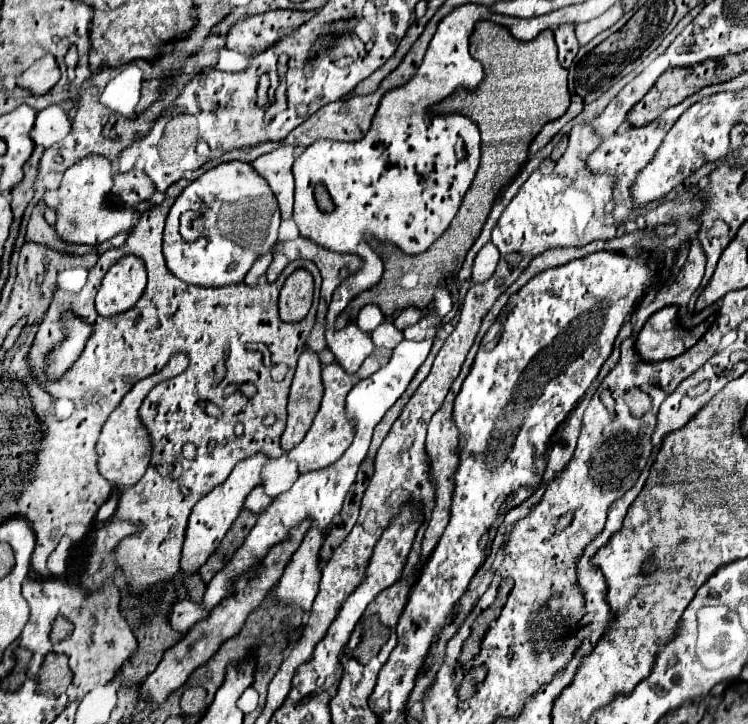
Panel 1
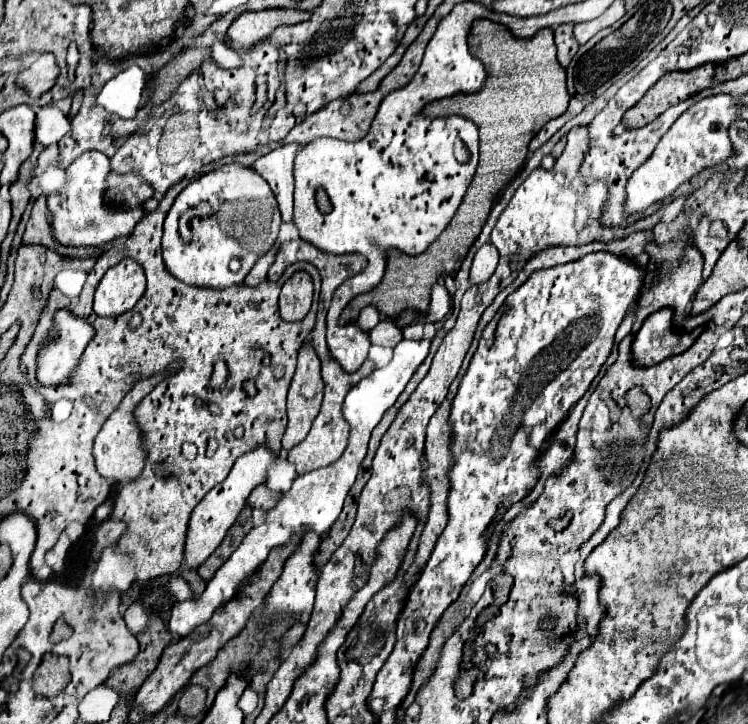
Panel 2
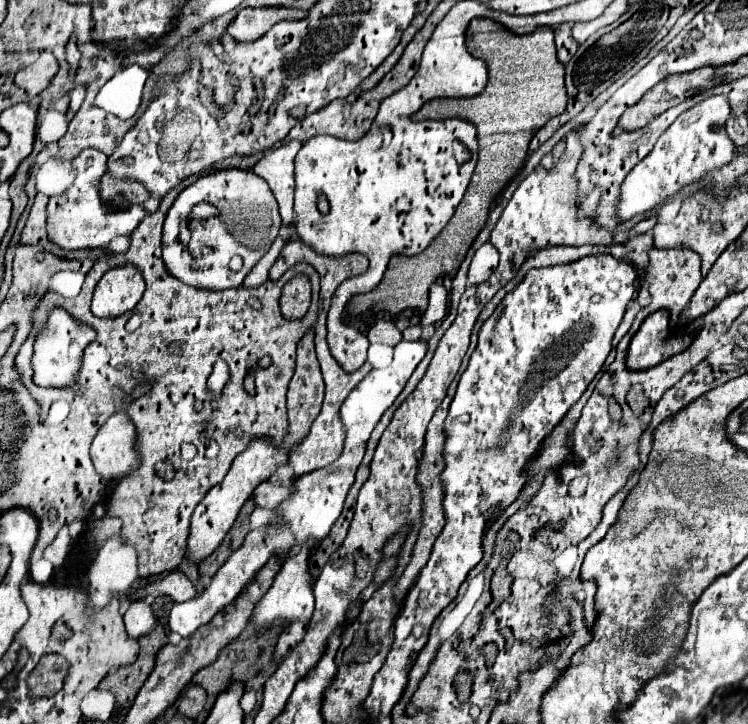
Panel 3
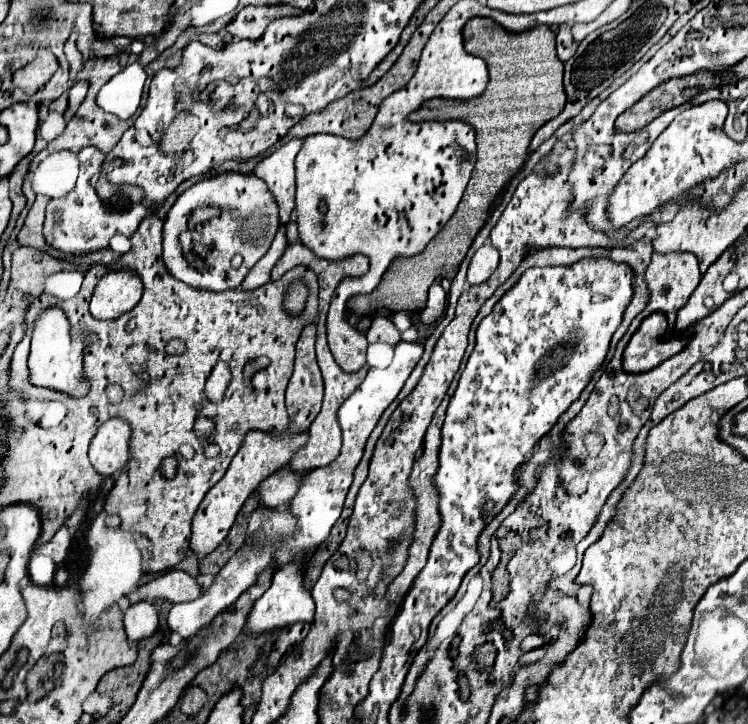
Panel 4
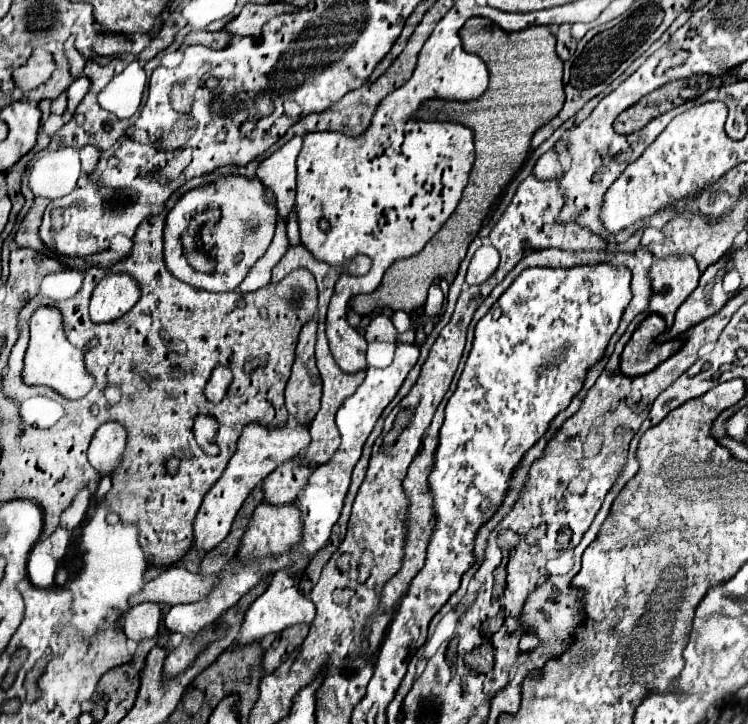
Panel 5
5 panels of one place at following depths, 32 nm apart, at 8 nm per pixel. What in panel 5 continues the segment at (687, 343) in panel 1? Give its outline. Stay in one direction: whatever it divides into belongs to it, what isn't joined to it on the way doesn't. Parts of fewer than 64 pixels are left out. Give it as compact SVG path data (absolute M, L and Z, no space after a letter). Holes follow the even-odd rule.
M650 314L632 334L620 356L620 370L624 376L642 376L654 370L660 362L672 356L680 346L682 338L660 342L660 334L666 330L666 324L660 316Z

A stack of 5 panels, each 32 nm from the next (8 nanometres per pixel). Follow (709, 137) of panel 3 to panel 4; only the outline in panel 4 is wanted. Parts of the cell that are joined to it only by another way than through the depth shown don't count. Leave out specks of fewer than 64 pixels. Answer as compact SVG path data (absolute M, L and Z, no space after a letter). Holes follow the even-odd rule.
M708 100L678 114L672 124L656 138L652 148L634 162L622 180L614 186L606 216L614 230L630 224L632 220L650 216L654 210L666 206L694 186L710 180L732 166L732 140L724 132L728 106L724 100Z

